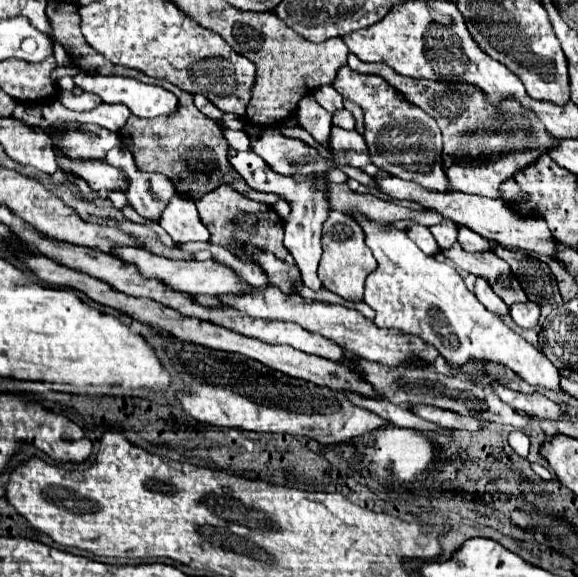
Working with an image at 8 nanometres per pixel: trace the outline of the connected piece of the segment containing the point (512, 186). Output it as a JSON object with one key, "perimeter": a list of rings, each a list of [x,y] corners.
{"perimeter":[[[508,179],[508,181],[504,181],[504,183],[502,183],[502,199],[504,199],[506,203],[514,201],[514,197],[520,197],[520,195],[522,195],[522,193],[520,193],[520,189],[518,189],[518,183],[516,183],[516,181]]]}

